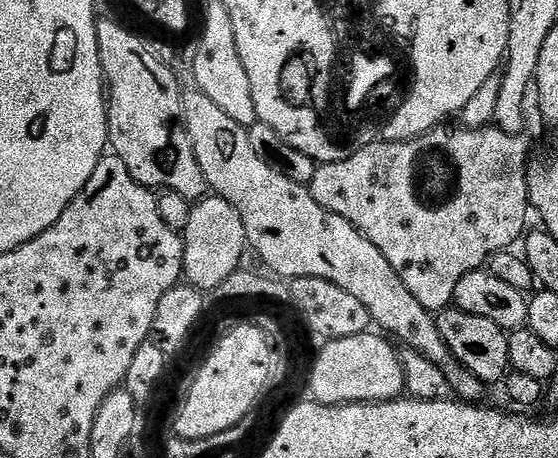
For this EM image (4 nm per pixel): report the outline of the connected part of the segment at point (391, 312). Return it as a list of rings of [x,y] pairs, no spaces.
[[[198,92],[184,93],[183,120],[208,187],[237,208],[245,224],[248,247],[253,254],[255,250],[272,275],[283,280],[329,280],[329,284],[345,288],[345,292],[365,304],[372,323],[380,331],[395,334],[396,343],[404,342],[402,345],[406,349],[425,356],[425,360],[433,360],[433,364],[445,374],[445,380],[449,380],[451,393],[456,399],[473,403],[482,399],[479,397],[485,390],[484,382],[477,380],[477,376],[473,376],[473,372],[464,368],[453,352],[449,352],[445,340],[441,340],[441,332],[437,332],[436,315],[421,308],[413,292],[401,284],[401,276],[393,272],[393,264],[385,260],[377,244],[349,224],[349,220],[321,208],[321,204],[313,200],[308,187],[269,168],[269,164],[265,164],[265,160],[261,160],[249,145],[247,127],[229,120],[209,96]]]

